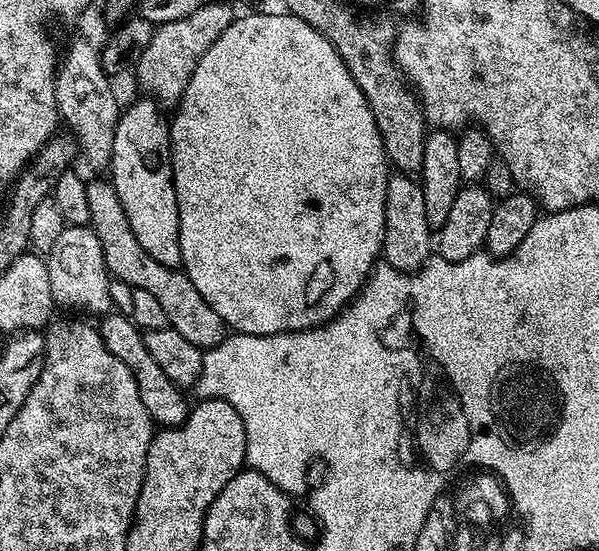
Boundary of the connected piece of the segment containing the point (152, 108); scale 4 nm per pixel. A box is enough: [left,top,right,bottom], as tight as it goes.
[110,99,180,269]

